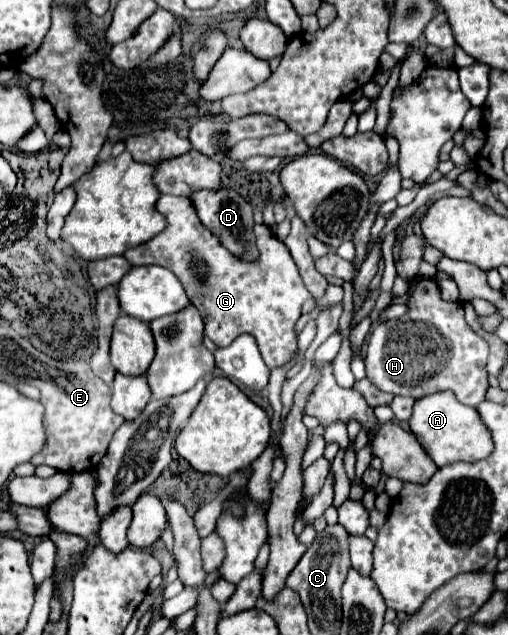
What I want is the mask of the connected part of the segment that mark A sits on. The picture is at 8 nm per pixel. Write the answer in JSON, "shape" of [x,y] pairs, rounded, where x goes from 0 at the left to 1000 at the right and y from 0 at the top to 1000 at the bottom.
{"shape":[[[854,619],[823,628],[815,635],[811,657],[803,660],[803,666],[823,698],[862,735],[898,726],[945,726],[969,713],[969,688],[945,663],[945,654],[933,641],[898,631],[894,619]]]}

